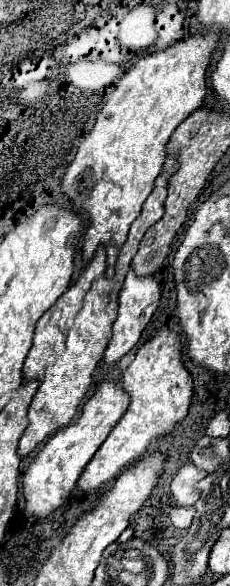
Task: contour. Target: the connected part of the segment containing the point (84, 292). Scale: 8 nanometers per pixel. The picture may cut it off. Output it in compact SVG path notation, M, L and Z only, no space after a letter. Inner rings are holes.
M168 158L164 162L162 174L156 178L156 188L148 196L148 200L142 206L140 216L132 222L128 240L124 242L118 262L116 262L116 274L114 278L104 278L106 270L106 258L104 250L100 248L94 256L94 260L84 268L82 276L76 284L72 284L58 302L44 312L44 316L38 320L34 330L34 344L24 360L22 378L24 382L38 382L38 390L30 402L28 418L30 424L24 430L20 444L18 444L18 456L24 458L32 450L40 446L48 436L58 432L60 428L68 426L74 418L78 406L82 404L90 384L92 384L92 372L96 370L102 352L106 350L112 334L112 322L116 318L118 310L118 292L122 288L122 282L126 278L126 272L130 268L130 262L134 254L138 252L138 244L146 230L158 222L158 218L164 214L164 198L166 198L166 178L176 170L176 162Z

